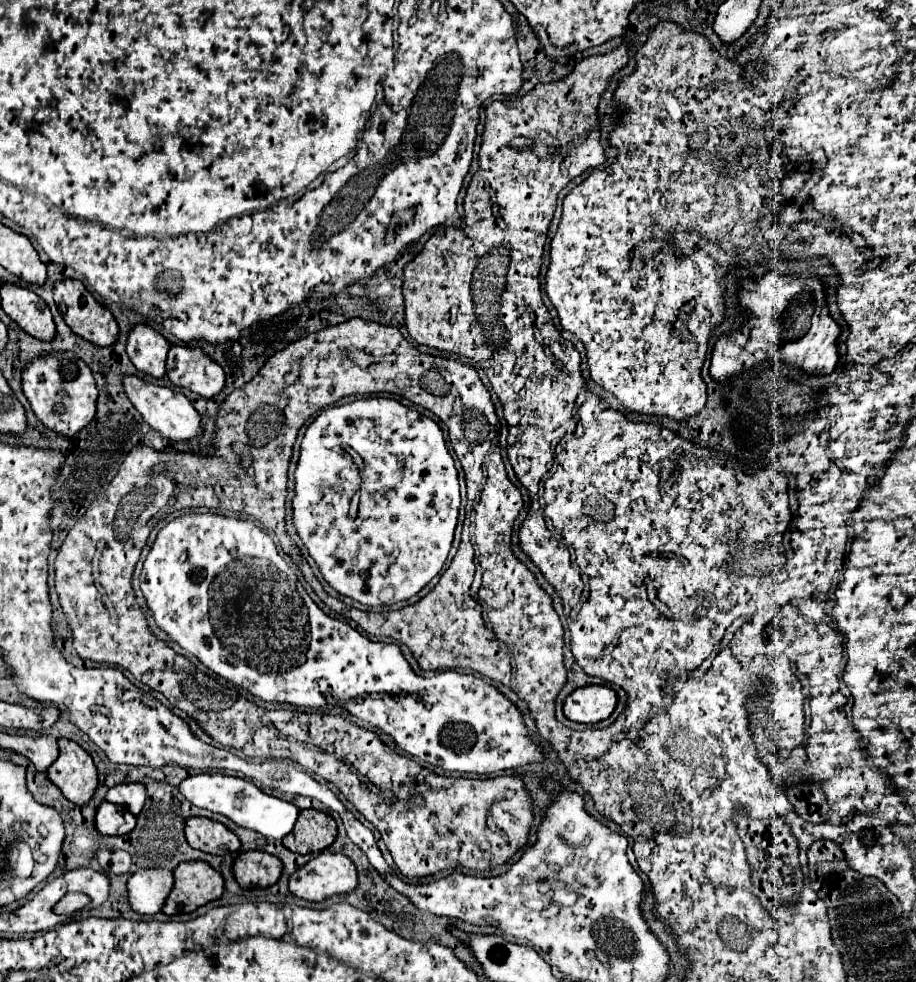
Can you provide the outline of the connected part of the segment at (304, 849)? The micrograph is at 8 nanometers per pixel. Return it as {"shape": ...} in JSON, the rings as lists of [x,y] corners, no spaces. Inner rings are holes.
{"shape":[[[302,810],[292,834],[282,838],[282,844],[296,854],[318,854],[336,838],[336,822],[320,810]]]}

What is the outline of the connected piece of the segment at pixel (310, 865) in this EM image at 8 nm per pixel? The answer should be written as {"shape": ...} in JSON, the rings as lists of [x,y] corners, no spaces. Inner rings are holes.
{"shape":[[[328,850],[314,856],[288,878],[288,890],[310,902],[322,902],[334,894],[350,892],[356,884],[358,876],[352,860],[344,854]]]}

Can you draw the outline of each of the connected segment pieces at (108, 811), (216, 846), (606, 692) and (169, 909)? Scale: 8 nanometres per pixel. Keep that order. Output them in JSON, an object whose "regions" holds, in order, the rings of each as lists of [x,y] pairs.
{"regions":[[[[102,802],[96,810],[96,830],[98,834],[104,836],[124,836],[128,832],[132,832],[132,828],[136,826],[136,816],[132,816],[128,810],[110,804],[110,802]]],[[[188,818],[184,824],[184,834],[192,848],[208,854],[224,856],[240,848],[240,840],[236,838],[236,834],[230,832],[224,824],[210,818]]],[[[582,686],[566,696],[564,716],[572,722],[596,724],[616,708],[616,692],[608,686]]],[[[182,862],[174,868],[174,888],[168,894],[162,912],[172,916],[194,912],[196,908],[220,898],[224,892],[222,876],[206,862]]]]}

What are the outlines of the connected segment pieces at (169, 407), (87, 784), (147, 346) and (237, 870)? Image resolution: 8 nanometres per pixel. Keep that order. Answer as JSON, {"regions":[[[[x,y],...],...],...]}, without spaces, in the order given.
{"regions":[[[[126,374],[122,378],[122,386],[124,386],[124,394],[132,402],[132,406],[164,438],[170,438],[170,440],[192,440],[192,438],[202,434],[200,432],[200,414],[194,410],[194,406],[190,404],[190,400],[184,394],[174,392],[168,386],[158,386],[158,384],[140,380],[140,378],[132,376],[132,374]]],[[[60,738],[60,756],[46,770],[46,776],[52,784],[60,788],[60,792],[74,804],[84,806],[94,796],[98,786],[96,766],[86,750],[82,750],[76,742]]],[[[146,324],[132,326],[128,334],[126,352],[132,364],[142,372],[152,374],[154,378],[162,378],[166,374],[168,348],[170,344],[166,342],[166,338]]],[[[260,850],[240,852],[238,858],[234,860],[232,874],[242,888],[250,888],[250,886],[266,888],[278,882],[282,874],[282,862],[276,860],[272,854]]]]}

